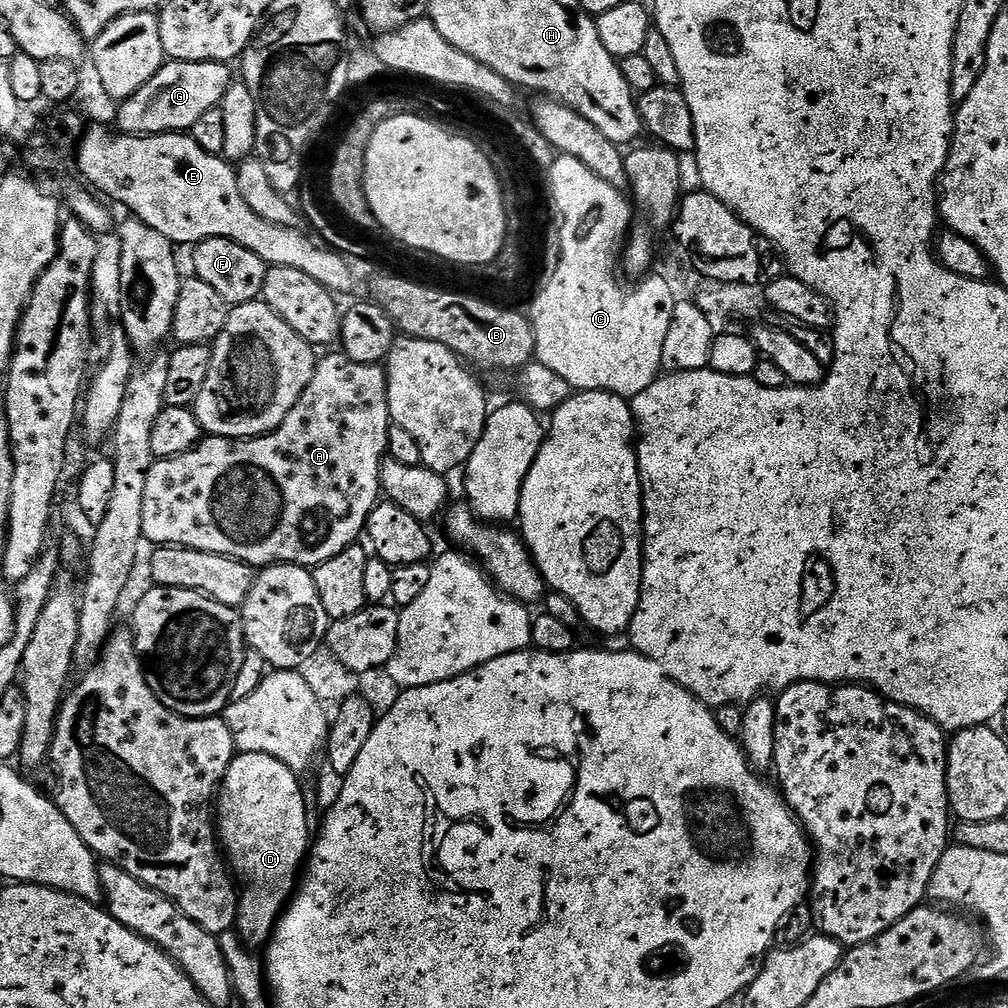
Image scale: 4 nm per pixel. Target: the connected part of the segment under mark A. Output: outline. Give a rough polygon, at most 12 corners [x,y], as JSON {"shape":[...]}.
{"shape":[[388,374],[146,474],[144,539],[309,570],[382,496]]}

